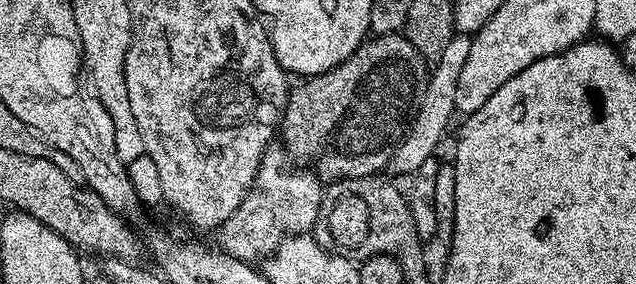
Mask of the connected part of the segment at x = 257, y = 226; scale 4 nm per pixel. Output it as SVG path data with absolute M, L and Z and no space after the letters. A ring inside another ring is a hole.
M281 145L267 146L254 178L254 187L246 193L240 208L236 208L234 215L220 227L220 246L225 253L236 252L238 258L238 252L242 252L238 244L242 244L242 240L250 240L248 244L254 246L252 252L264 252L265 260L276 252L278 245L291 232L306 232L313 227L322 206L324 182L317 173L306 168L294 170L293 165L291 155Z

